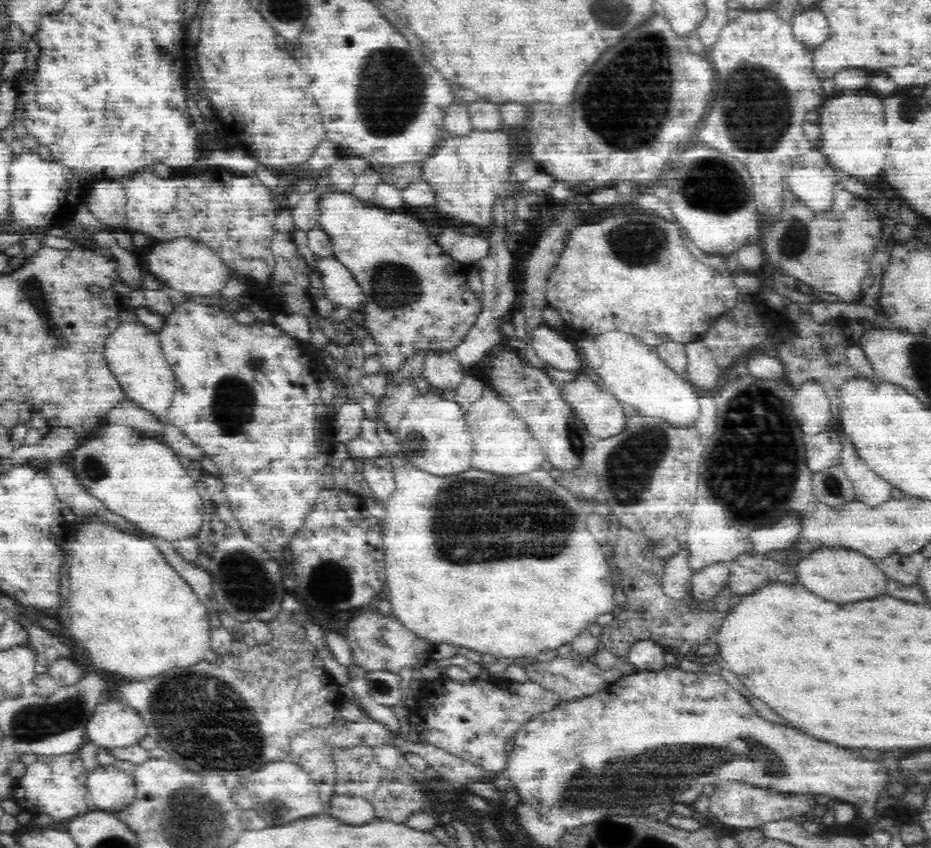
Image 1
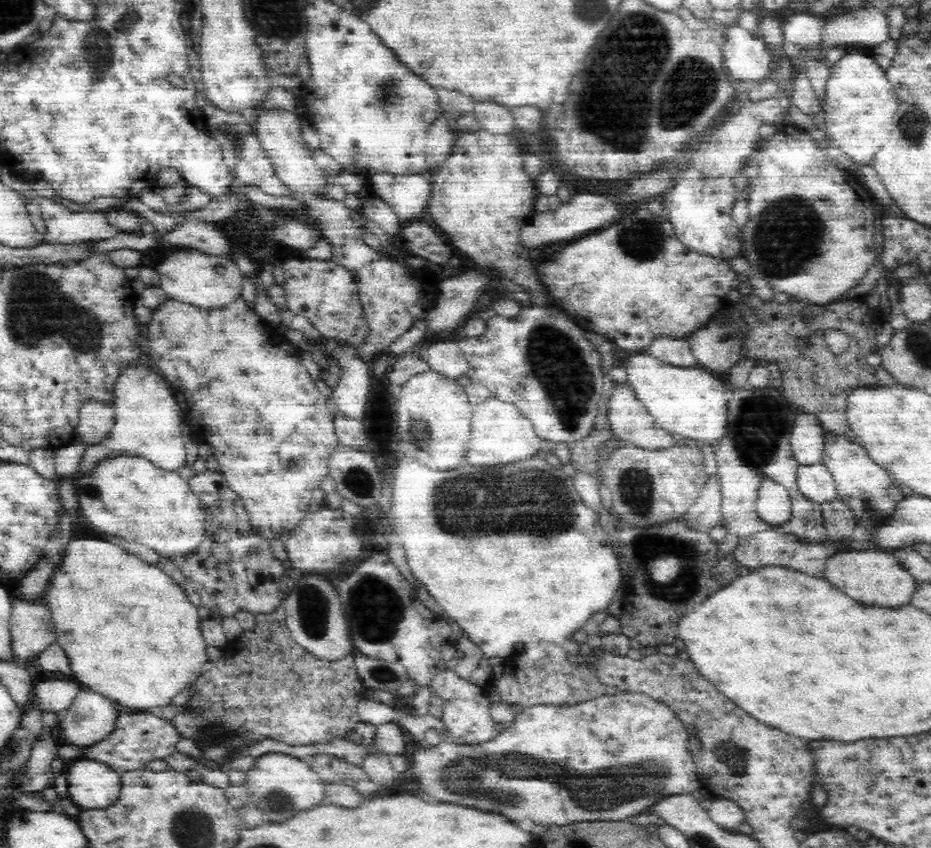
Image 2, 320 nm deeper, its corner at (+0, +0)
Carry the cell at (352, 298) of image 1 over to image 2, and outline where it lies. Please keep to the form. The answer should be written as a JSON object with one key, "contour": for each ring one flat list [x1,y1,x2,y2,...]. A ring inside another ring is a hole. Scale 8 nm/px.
{"contour":[[331,258,328,260,286,259,281,262,287,308,306,316,329,342,357,346,367,335,367,314,353,276]]}

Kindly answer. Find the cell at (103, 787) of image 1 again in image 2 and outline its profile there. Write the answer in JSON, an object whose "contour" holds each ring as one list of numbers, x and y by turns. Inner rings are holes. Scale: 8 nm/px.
{"contour":[[79,758,70,770,69,798,78,808,99,809,110,807,120,796,121,773,106,763]]}

